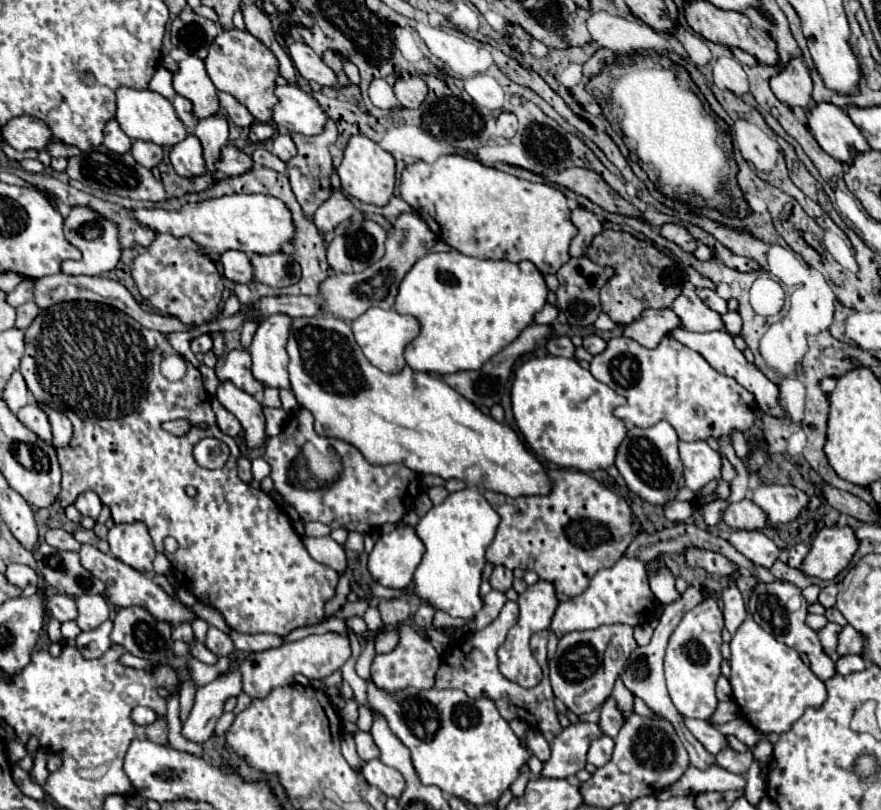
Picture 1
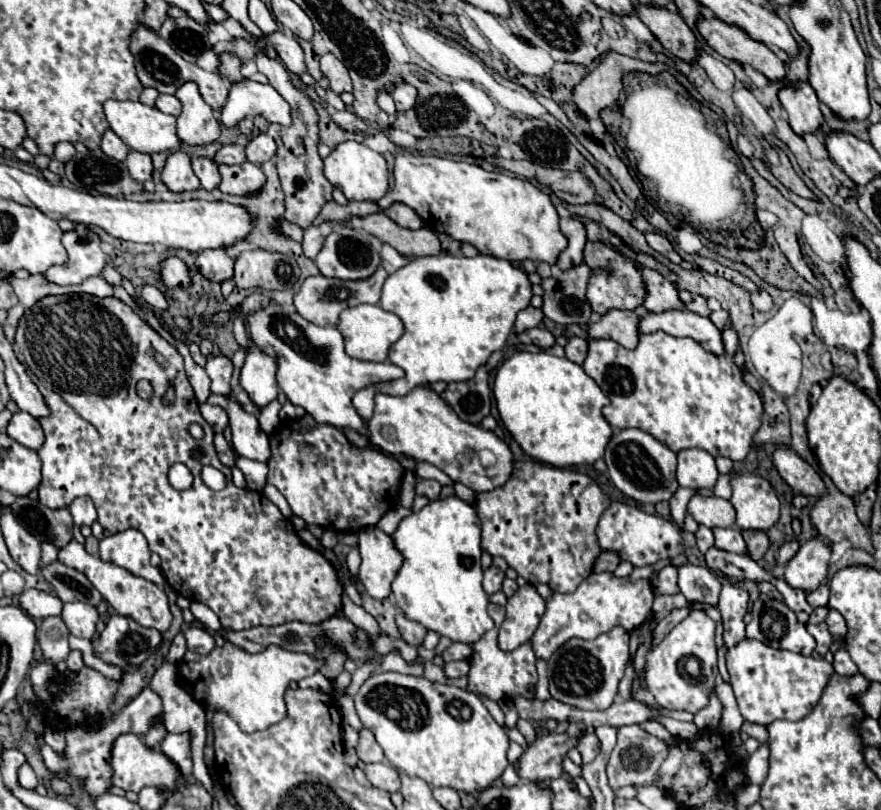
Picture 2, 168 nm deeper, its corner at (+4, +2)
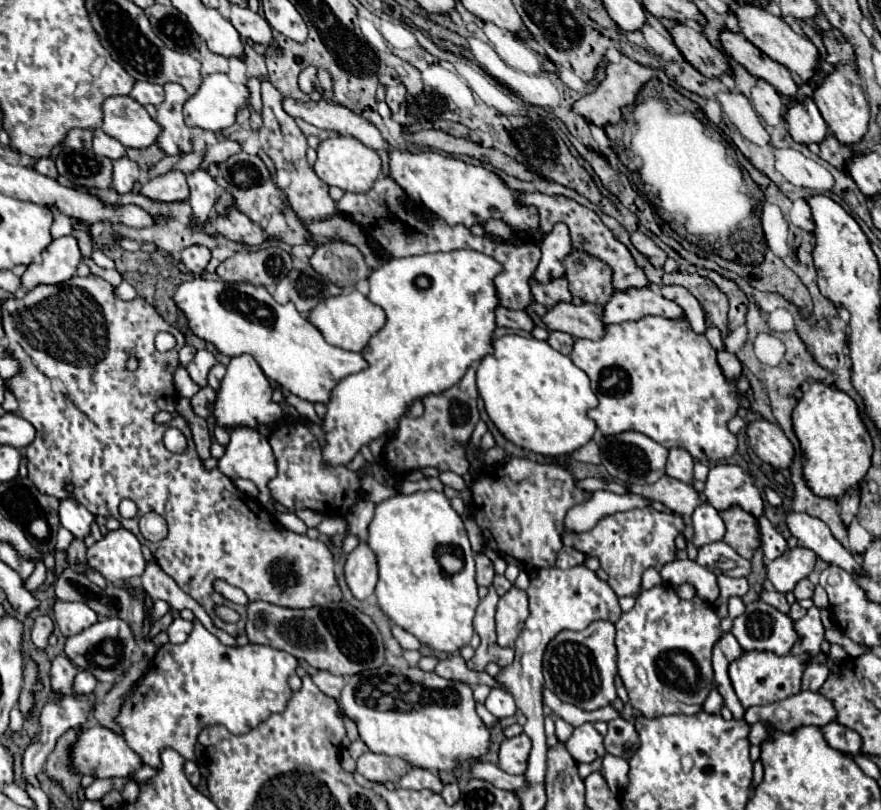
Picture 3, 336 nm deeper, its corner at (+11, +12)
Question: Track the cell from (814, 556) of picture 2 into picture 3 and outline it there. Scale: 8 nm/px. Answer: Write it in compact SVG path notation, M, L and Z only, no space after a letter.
M797 546L795 550L787 550L783 556L779 556L777 560L773 560L765 566L767 578L777 592L787 594L795 588L795 584L799 580L809 576L809 572L815 566L815 560L817 560L817 556L813 556L813 552Z

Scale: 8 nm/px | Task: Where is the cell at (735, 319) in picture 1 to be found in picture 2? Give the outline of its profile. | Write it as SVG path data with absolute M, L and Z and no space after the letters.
M726 326L722 330L722 338L724 338L724 350L726 350L726 354L734 354L736 348L738 348L738 334L736 334L736 330L732 326Z

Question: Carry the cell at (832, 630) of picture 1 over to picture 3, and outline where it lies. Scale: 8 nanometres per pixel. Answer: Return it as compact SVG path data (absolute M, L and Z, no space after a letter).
M813 606L807 610L807 614L795 622L795 632L799 636L799 640L793 644L793 648L789 650L791 654L807 654L809 658L815 658L821 652L821 642L825 638L825 630L819 618L819 608Z

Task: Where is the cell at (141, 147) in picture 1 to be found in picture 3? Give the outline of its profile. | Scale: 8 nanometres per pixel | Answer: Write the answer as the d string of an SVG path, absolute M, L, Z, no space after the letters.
M121 158L113 162L113 174L111 174L111 188L117 194L131 192L133 184L139 180L139 166L131 162L129 158Z

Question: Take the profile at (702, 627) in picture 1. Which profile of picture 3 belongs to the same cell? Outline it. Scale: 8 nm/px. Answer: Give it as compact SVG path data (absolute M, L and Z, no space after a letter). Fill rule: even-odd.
M659 584L637 596L633 610L615 622L615 630L617 668L629 694L629 704L635 710L647 718L659 718L661 714L691 716L703 708L713 686L711 650L723 636L719 616L711 606L703 606L699 600L681 600L671 586ZM667 652L671 654L671 662L667 662ZM677 652L689 652L697 664L697 672L681 672L675 664Z

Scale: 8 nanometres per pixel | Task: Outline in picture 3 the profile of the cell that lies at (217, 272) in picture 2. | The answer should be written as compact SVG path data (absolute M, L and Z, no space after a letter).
M189 246L189 248L185 248L181 252L181 262L195 276L203 274L203 270L205 270L205 266L207 266L209 260L211 260L211 252L205 246Z

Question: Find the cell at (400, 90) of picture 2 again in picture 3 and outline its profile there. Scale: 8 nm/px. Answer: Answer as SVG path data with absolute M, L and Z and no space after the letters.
M391 86L391 88L387 88L385 102L391 108L391 112L399 110L399 104L403 102L403 98L405 98L405 86Z

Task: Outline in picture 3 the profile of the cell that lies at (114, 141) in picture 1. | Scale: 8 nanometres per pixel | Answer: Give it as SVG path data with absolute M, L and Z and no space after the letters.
M101 128L93 130L93 152L97 152L99 156L107 156L111 160L119 160L125 156L123 144L117 142L115 138L107 136Z

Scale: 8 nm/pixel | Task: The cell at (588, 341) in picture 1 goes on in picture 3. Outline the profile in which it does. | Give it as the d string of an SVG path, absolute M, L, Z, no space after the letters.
M551 332L549 338L547 338L549 346L555 348L557 352L569 356L571 354L571 348L573 348L573 338L569 334L563 334L563 332Z

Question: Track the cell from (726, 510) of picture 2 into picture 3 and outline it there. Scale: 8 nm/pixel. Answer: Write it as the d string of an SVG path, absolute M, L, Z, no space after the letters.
M663 476L653 484L639 486L639 484L629 484L629 490L633 494L641 494L649 500L657 500L663 506L667 506L671 512L677 512L681 516L691 516L693 508L701 504L701 496L697 490L689 484L681 484L679 480L673 480L671 476Z

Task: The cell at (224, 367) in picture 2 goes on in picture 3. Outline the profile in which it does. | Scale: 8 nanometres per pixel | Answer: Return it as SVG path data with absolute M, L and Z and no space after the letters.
M199 350L199 352L195 354L195 358L187 364L187 372L189 372L189 376L191 376L191 380L193 380L195 384L205 386L205 384L207 384L207 372L209 372L209 368L211 368L213 364L217 364L215 356L213 356L209 350Z

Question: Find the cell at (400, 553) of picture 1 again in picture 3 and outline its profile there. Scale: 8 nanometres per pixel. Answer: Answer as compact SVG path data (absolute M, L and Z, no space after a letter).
M365 542L347 556L343 570L347 586L357 600L365 600L373 594L377 586L377 560L373 560L373 552L369 552Z

